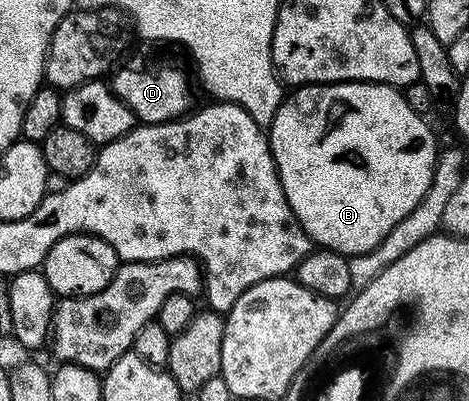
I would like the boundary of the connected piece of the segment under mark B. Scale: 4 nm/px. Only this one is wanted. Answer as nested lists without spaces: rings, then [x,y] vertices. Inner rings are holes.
[[[376,80],[371,81],[339,81],[328,85],[303,85],[292,90],[293,94],[282,100],[277,108],[277,114],[272,123],[267,127],[269,146],[273,152],[273,162],[277,165],[277,174],[283,187],[283,195],[295,215],[295,219],[303,227],[303,231],[309,236],[314,246],[322,249],[330,249],[336,253],[343,253],[351,258],[360,253],[371,251],[383,243],[388,233],[399,224],[405,216],[415,211],[417,205],[427,195],[431,187],[433,169],[439,154],[439,146],[429,130],[429,125],[424,116],[415,111],[407,103],[404,92],[400,88],[394,88],[392,84],[377,85]]]

